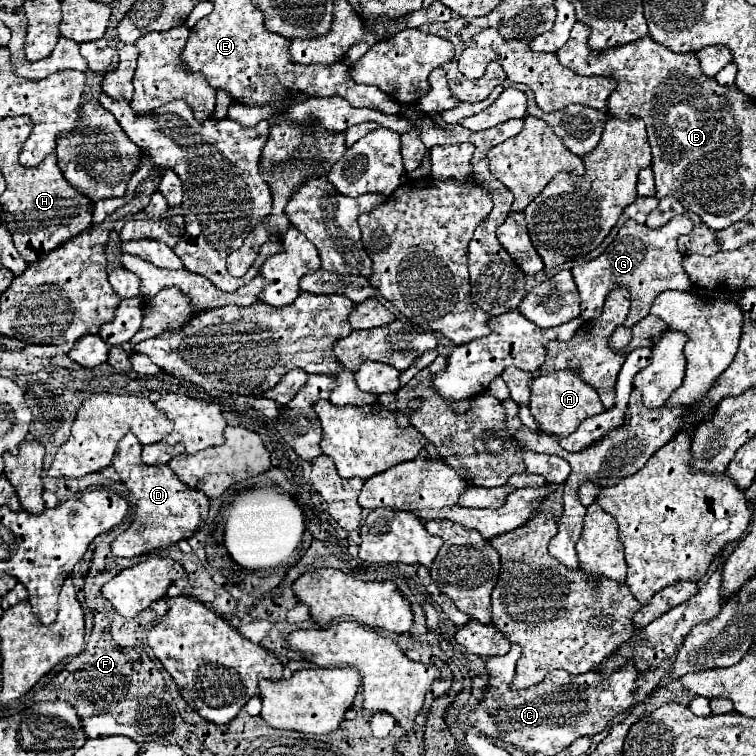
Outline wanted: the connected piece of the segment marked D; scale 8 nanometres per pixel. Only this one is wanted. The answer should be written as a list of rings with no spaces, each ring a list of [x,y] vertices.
[[[126,434],[118,442],[118,450],[112,462],[120,480],[132,492],[132,498],[136,498],[136,514],[132,524],[128,526],[128,530],[118,534],[110,544],[112,554],[122,558],[148,554],[152,550],[172,546],[178,540],[190,538],[202,524],[204,512],[208,512],[208,498],[204,492],[180,482],[180,478],[176,478],[176,474],[166,464],[146,466],[140,460],[140,452],[142,444],[134,438],[134,434]]]

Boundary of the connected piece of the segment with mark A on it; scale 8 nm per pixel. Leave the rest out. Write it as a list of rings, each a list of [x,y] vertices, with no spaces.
[[[558,370],[558,372],[550,372],[546,376],[538,376],[532,380],[530,390],[532,390],[530,412],[540,422],[544,432],[548,432],[548,434],[566,436],[568,432],[576,430],[576,426],[582,420],[604,412],[598,392],[588,382],[584,382],[574,370]]]

